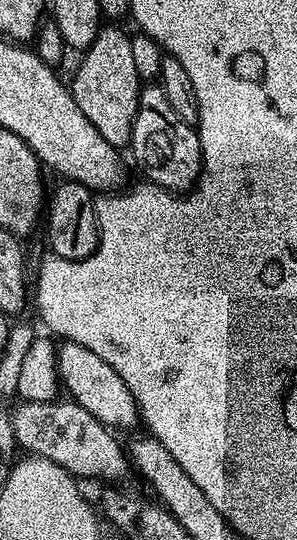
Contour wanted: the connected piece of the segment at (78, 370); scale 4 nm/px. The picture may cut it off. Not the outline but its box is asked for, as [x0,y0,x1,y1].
[56,341,141,430]

